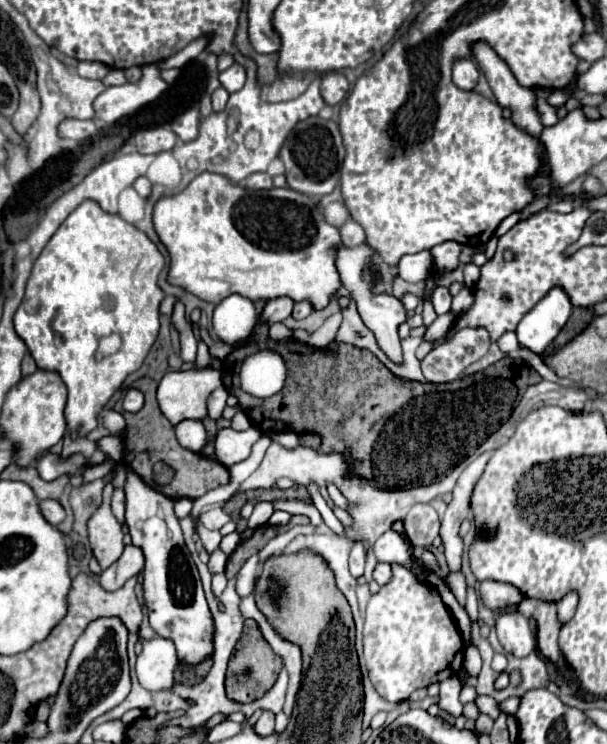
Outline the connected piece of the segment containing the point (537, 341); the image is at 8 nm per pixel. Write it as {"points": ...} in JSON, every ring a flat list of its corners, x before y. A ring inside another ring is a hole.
{"points":[[553,288,517,326,519,346,543,354,571,316,571,302,561,288]]}

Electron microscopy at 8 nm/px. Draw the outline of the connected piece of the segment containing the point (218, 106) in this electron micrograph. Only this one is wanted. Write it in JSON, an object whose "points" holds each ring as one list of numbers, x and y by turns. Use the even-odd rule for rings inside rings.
{"points":[[217,88,217,90,211,94,213,112,223,112,223,110,225,110,225,104,227,104,227,98,229,98,229,92,227,92,225,88]]}

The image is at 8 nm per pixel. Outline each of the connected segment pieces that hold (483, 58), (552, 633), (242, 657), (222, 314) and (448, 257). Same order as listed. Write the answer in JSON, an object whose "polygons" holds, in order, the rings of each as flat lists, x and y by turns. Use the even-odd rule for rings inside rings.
{"polygons":[[[485,42,473,46,473,56,483,68,499,106,511,110,511,122,525,134,539,138,543,124,537,114,537,94,519,86,509,66]],[[525,598,519,604,519,612,537,622,537,648,539,648,539,652,545,658,549,658,559,670,565,670,567,662,565,662,565,658,557,646,557,632,561,628,561,622,557,620,555,602]],[[245,620,243,626,243,634,237,642,237,648,229,660,229,668,227,668,227,678,225,678,225,690,227,690,227,698,231,698,233,702,253,702,259,700,277,680,277,674,281,672,281,660,271,654,271,648,265,646,265,640,261,638,259,630,255,624,251,624,251,620],[259,656,267,656,269,660,261,660],[259,664,269,664,269,666,259,666]],[[239,294,227,296,223,302,215,306,213,312,215,334,231,346,249,338,255,322,257,322,257,310,253,302]],[[447,240,447,242,437,244,435,248,431,248,431,254,433,254,433,260,435,260,437,272,447,272,447,270,457,268,461,248,463,248,463,244,455,242,455,240]]]}

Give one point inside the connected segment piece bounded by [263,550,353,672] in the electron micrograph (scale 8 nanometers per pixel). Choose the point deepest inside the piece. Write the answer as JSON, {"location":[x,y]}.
{"location":[305,573]}

